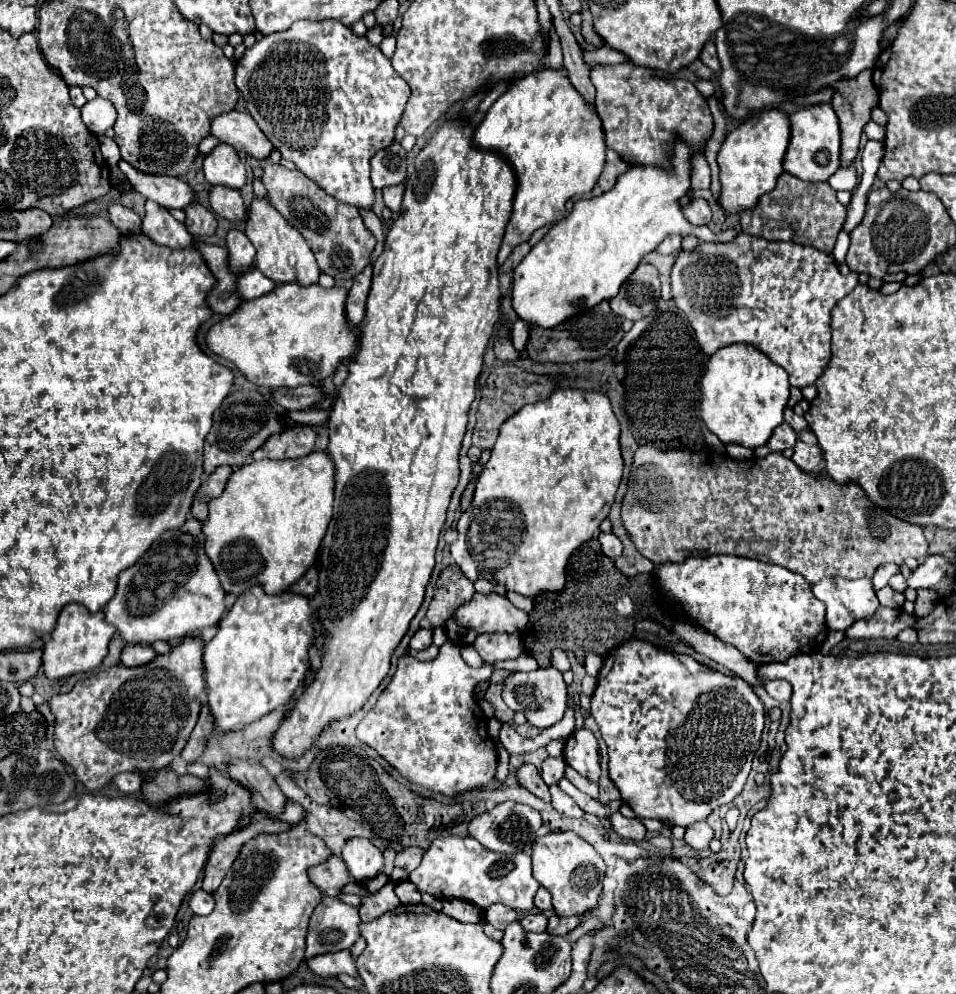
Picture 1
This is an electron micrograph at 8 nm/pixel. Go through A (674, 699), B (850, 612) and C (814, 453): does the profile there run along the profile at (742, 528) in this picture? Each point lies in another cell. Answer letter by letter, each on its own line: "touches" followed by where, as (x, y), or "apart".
A: apart
B: touches (842, 577)
C: touches (804, 470)

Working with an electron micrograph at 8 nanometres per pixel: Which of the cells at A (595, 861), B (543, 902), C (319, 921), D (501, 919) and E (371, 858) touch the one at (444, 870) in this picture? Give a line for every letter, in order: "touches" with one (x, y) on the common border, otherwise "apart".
A: touches (532, 871)
B: touches (534, 897)
C: apart
D: touches (500, 903)
E: apart

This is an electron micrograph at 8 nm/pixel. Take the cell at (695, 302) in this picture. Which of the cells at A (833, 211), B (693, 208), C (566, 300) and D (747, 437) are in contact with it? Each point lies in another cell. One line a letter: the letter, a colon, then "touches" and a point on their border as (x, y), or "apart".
A: touches (786, 240)
B: apart
C: touches (719, 242)
D: touches (761, 352)

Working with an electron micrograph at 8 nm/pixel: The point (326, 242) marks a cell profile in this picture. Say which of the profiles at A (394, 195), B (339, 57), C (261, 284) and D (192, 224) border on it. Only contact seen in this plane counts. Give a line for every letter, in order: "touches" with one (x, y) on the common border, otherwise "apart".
A: apart
B: touches (325, 190)
C: apart
D: apart

